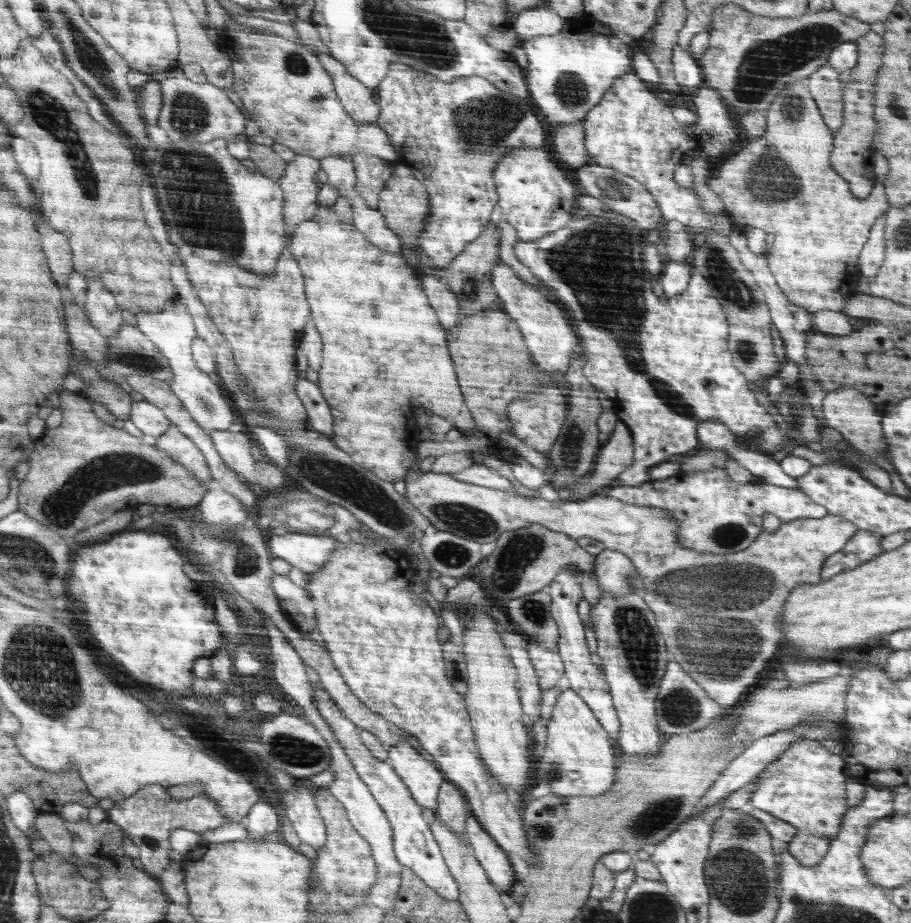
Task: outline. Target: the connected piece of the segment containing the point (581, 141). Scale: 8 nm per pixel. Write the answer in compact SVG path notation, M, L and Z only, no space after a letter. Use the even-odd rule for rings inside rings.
M582 122L559 126L553 138L554 158L563 164L563 167L574 171L592 163L592 157L585 147L585 127Z

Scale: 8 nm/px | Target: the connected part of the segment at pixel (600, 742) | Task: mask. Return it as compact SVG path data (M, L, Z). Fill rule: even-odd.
M572 689L562 691L545 728L546 742L537 744L536 749L536 784L550 782L550 793L558 798L605 795L610 784L616 782L616 754L601 721L583 698Z

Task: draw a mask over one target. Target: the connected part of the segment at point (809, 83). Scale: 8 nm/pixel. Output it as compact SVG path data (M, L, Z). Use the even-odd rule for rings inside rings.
M829 63L814 72L805 80L806 87L813 95L821 116L832 134L843 124L843 90L844 84L839 80L839 74Z

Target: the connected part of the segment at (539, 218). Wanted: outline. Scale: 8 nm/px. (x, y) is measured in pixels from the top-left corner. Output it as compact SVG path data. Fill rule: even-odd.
M518 147L499 160L493 179L496 181L500 208L506 220L517 230L519 240L530 242L560 231L571 220L578 196L572 180L560 170L545 147Z

